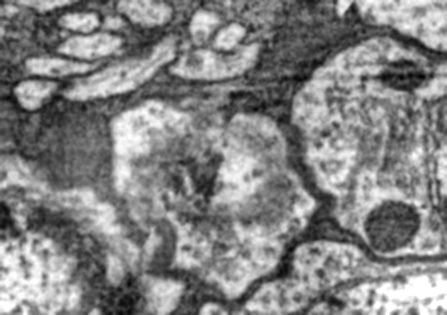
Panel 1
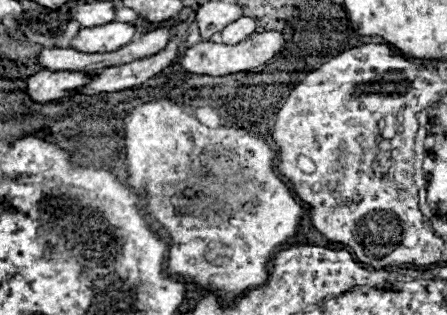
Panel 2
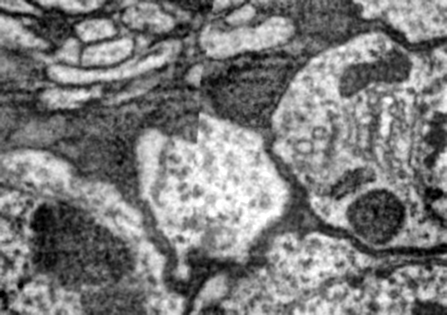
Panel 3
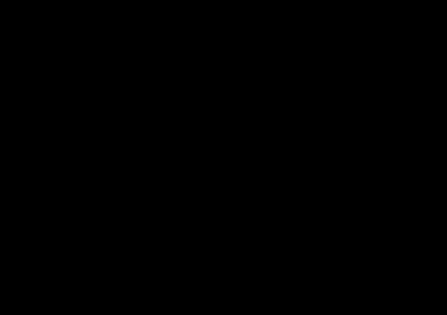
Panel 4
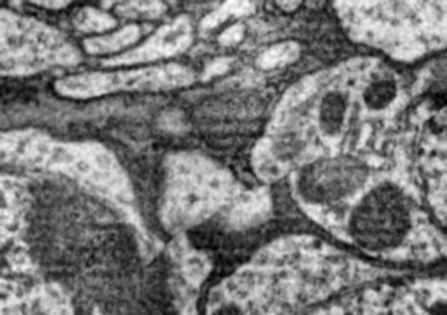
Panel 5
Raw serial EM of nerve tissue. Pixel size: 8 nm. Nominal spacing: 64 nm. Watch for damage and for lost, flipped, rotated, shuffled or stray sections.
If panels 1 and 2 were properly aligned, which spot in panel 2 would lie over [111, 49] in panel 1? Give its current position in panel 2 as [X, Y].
[119, 41]

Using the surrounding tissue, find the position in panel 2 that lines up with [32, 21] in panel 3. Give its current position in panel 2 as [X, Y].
[34, 5]

